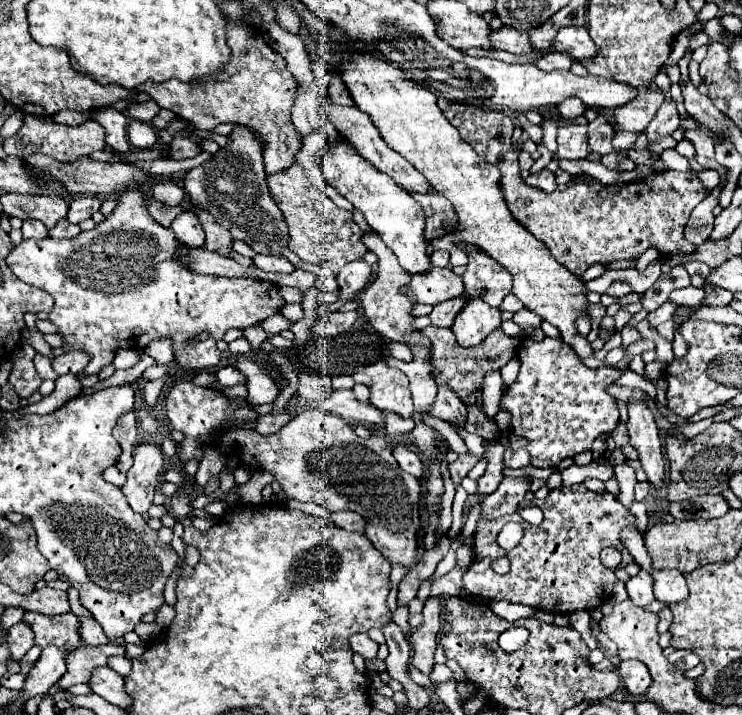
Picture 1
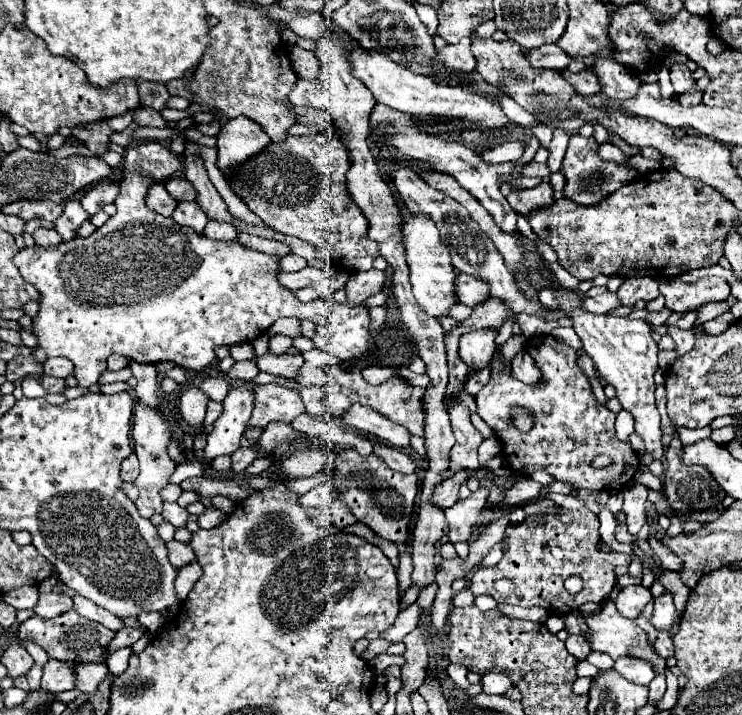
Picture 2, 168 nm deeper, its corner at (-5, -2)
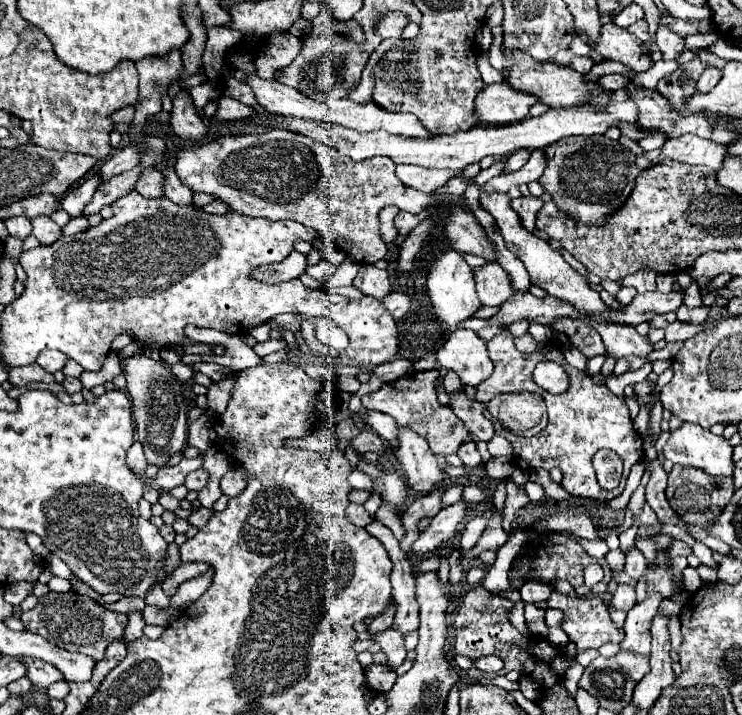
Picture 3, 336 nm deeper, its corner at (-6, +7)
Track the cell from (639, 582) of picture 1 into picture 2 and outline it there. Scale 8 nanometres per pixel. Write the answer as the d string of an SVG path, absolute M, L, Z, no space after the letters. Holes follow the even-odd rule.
M628 585L624 587L618 597L616 597L616 609L620 611L620 615L628 617L628 619L636 619L644 605L652 599L652 593L648 587L642 587L642 585Z

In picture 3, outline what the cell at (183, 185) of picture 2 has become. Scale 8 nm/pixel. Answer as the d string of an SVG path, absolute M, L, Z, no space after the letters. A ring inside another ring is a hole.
M277 128L261 134L223 136L201 142L201 146L189 146L179 152L175 172L193 192L209 192L245 216L273 222L295 220L327 240L335 242L341 238L341 250L357 262L365 260L367 264L375 264L387 254L387 246L379 238L381 206L397 206L419 214L437 200L435 194L407 188L395 176L391 158L373 156L353 162L333 146Z

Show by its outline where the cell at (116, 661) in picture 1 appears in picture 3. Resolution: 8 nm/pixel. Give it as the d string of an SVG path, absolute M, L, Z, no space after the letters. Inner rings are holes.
M131 612L131 614L129 614L129 624L127 624L125 634L123 634L125 642L129 644L129 642L135 640L137 636L143 636L143 628L145 628L145 622L143 622L143 618L141 618L141 612Z

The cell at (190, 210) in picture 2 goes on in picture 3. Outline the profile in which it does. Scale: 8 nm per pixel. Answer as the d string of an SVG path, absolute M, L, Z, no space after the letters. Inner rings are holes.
M163 168L163 174L165 174L165 196L175 202L175 204L181 204L181 206L189 206L193 204L193 192L181 184L181 180L177 178L175 170L173 168Z

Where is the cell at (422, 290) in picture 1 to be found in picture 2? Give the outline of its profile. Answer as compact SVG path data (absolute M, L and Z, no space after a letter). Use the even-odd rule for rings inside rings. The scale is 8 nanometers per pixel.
M460 273L456 279L456 295L458 301L468 305L468 307L476 307L476 303L482 303L484 299L488 299L488 283L484 283L480 277L476 275L466 275Z

